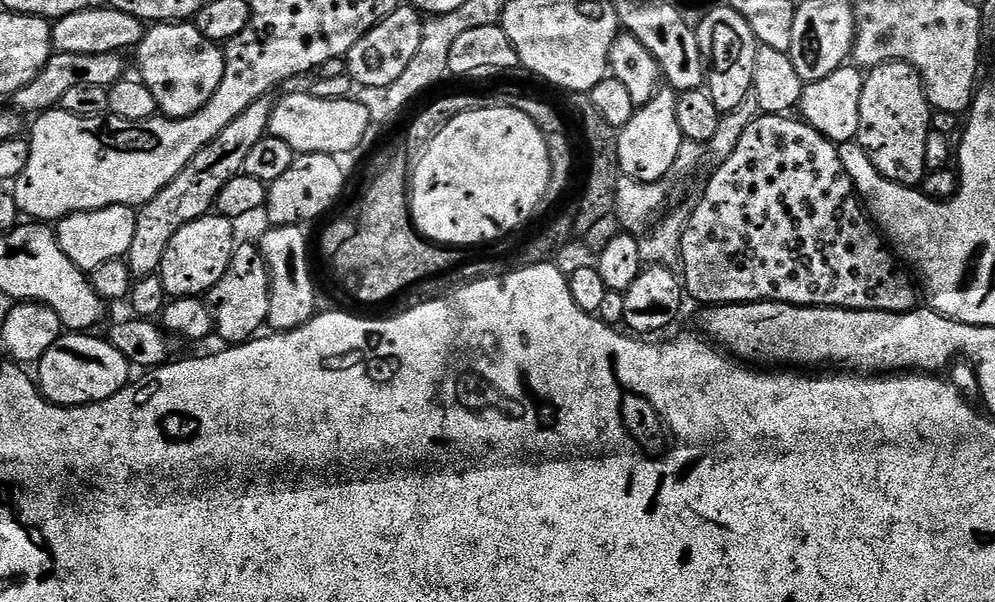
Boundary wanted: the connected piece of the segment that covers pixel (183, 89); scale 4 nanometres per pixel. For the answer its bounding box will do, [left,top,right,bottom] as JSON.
[134,22,224,120]

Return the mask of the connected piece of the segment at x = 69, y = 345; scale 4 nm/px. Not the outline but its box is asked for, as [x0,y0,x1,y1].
[34,334,130,408]

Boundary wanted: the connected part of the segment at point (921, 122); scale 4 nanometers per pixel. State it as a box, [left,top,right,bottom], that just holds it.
[855,60,932,188]

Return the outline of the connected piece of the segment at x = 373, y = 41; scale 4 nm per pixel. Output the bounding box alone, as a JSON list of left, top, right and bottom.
[347,6,424,89]

